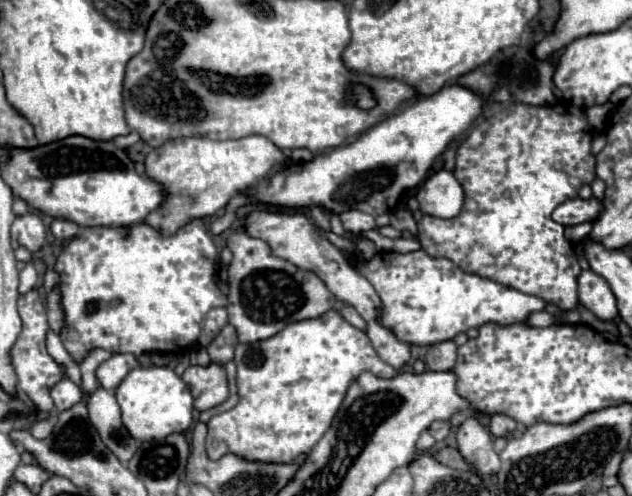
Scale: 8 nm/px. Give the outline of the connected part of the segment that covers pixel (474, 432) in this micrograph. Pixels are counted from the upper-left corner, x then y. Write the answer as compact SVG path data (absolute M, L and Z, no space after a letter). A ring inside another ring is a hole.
M469 417L457 433L457 443L461 455L467 463L481 475L491 475L499 471L499 455L493 449L491 433L479 423L477 417Z

